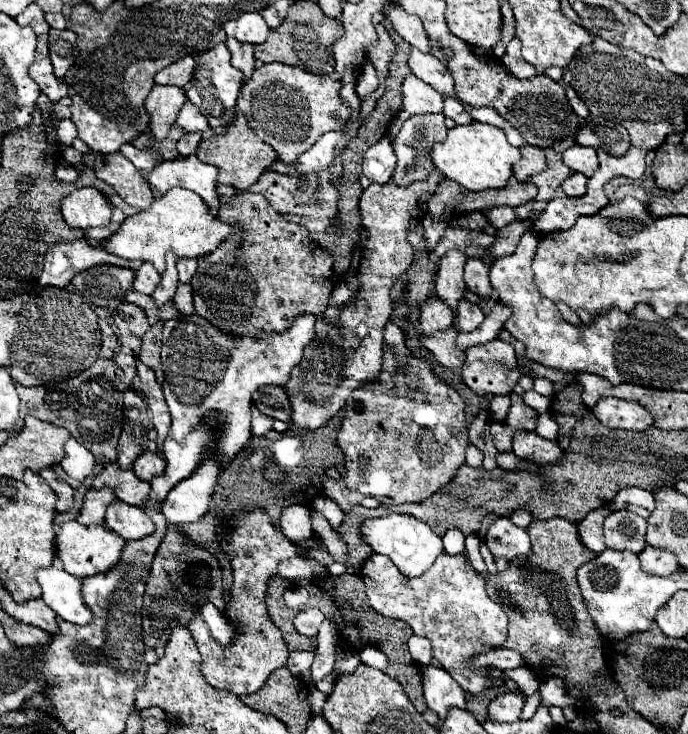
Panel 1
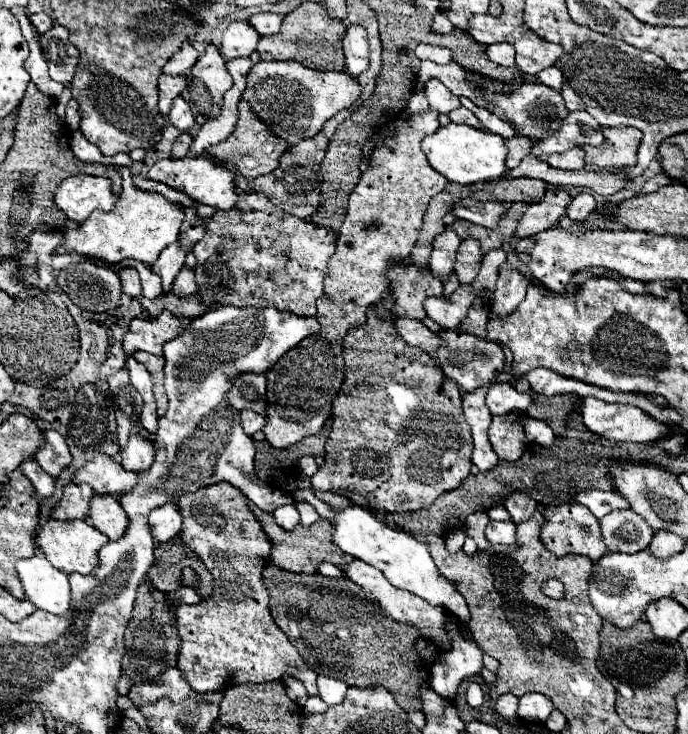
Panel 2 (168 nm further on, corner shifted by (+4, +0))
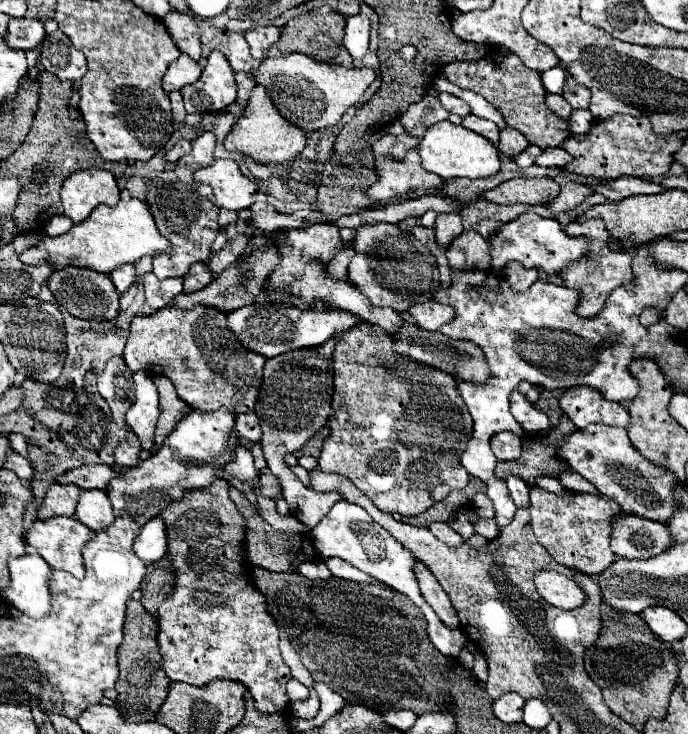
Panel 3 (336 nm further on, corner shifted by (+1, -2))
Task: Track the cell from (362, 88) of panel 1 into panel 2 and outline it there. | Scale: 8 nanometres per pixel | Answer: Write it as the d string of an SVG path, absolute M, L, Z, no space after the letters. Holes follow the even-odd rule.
M349 25L347 35L343 39L345 49L345 71L351 77L367 71L369 67L369 49L367 49L367 35L361 25Z

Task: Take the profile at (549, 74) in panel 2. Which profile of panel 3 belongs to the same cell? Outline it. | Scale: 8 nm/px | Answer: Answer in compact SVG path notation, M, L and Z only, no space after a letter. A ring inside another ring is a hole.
M552 67L548 71L542 73L542 83L546 87L548 93L562 93L562 87L564 87L564 71L560 67Z

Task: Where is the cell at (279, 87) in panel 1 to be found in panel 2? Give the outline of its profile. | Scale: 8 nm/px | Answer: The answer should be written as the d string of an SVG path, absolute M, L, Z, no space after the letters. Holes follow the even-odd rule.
M259 61L247 75L247 89L243 99L249 101L251 111L289 145L315 137L325 121L335 117L341 109L349 109L361 93L361 87L345 71L317 71L297 61Z

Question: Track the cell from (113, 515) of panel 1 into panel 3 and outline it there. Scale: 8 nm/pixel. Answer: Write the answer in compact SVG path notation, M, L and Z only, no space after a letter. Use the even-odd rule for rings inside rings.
M92 489L92 491L82 491L78 497L76 505L76 519L90 529L100 529L112 525L112 505L104 491Z

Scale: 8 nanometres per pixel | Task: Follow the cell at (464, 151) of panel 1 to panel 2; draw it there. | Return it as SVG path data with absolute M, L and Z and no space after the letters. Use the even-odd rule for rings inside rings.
M449 123L447 127L439 127L433 135L427 135L423 139L421 149L425 151L429 165L453 183L471 185L471 183L493 181L493 179L501 179L507 171L505 139L501 135L495 135L483 129L475 129L469 125Z

